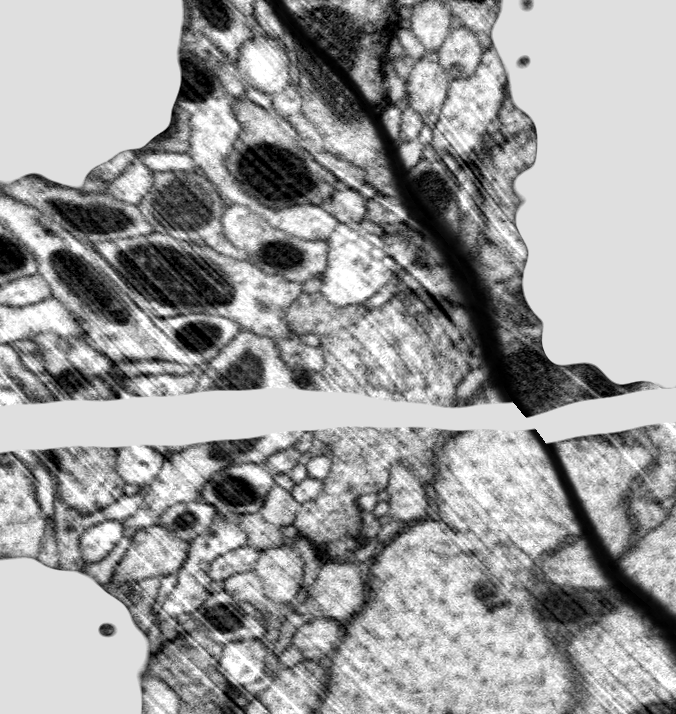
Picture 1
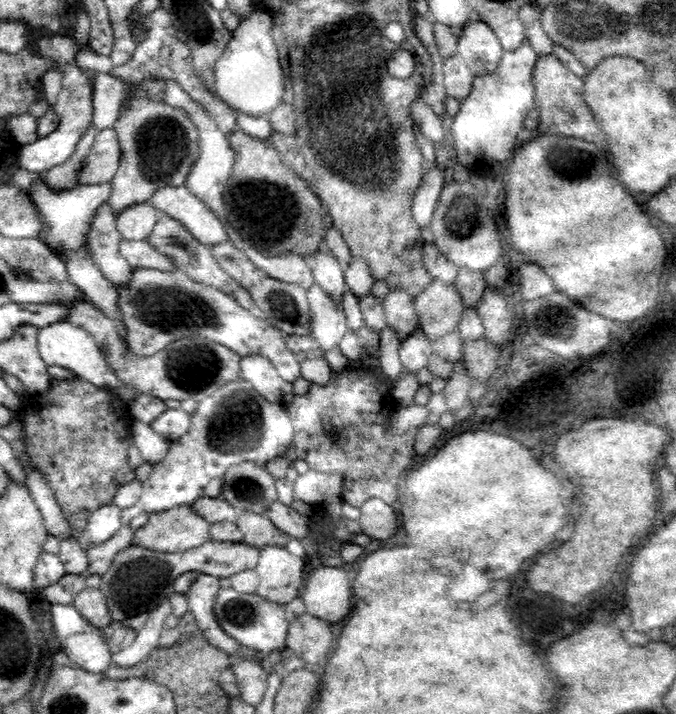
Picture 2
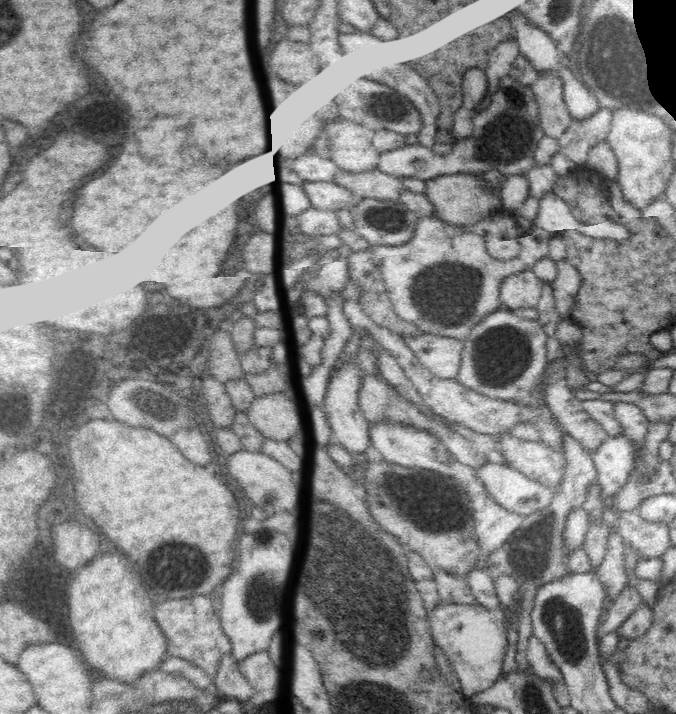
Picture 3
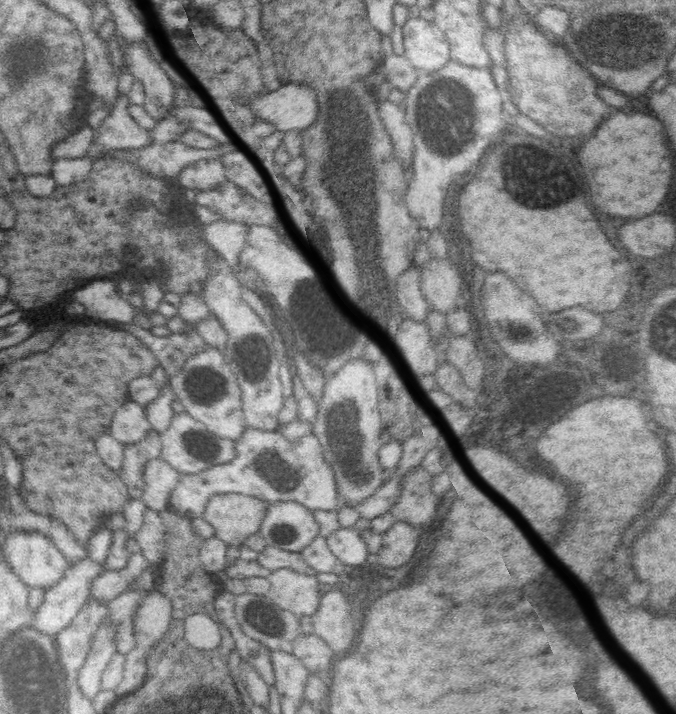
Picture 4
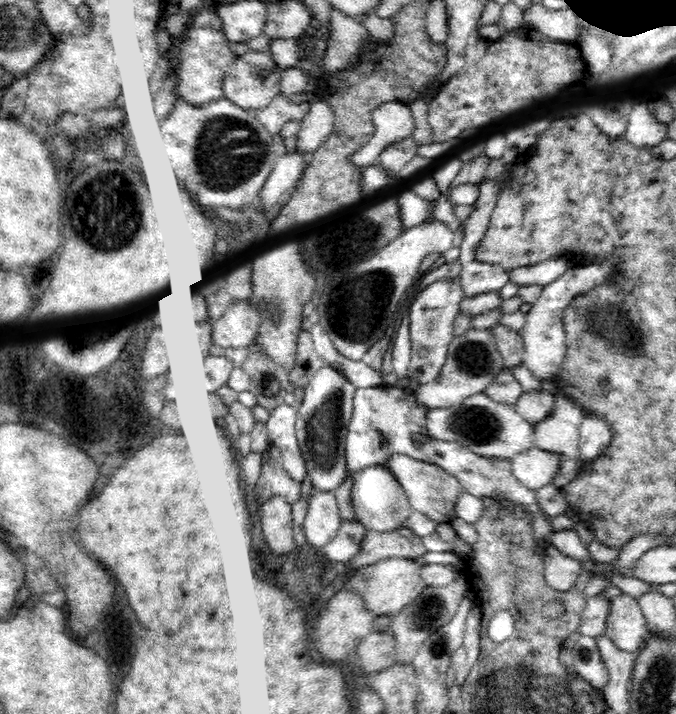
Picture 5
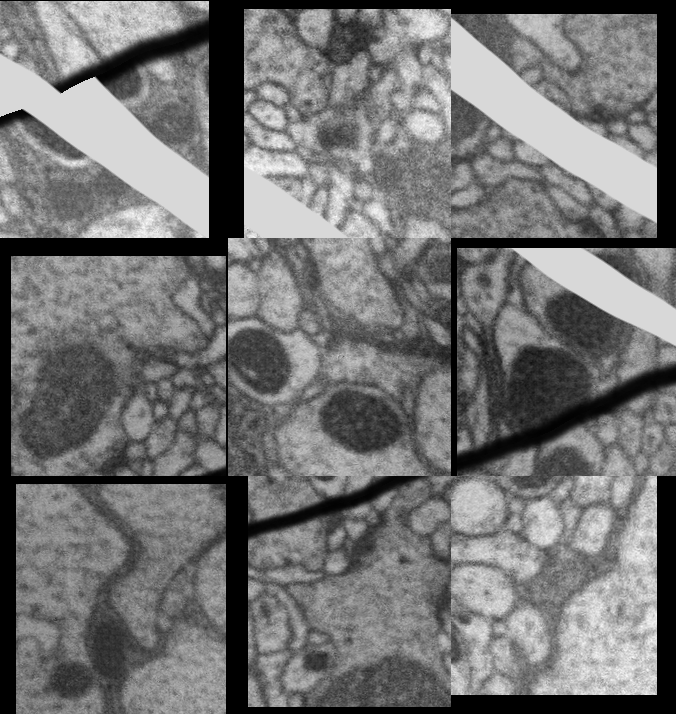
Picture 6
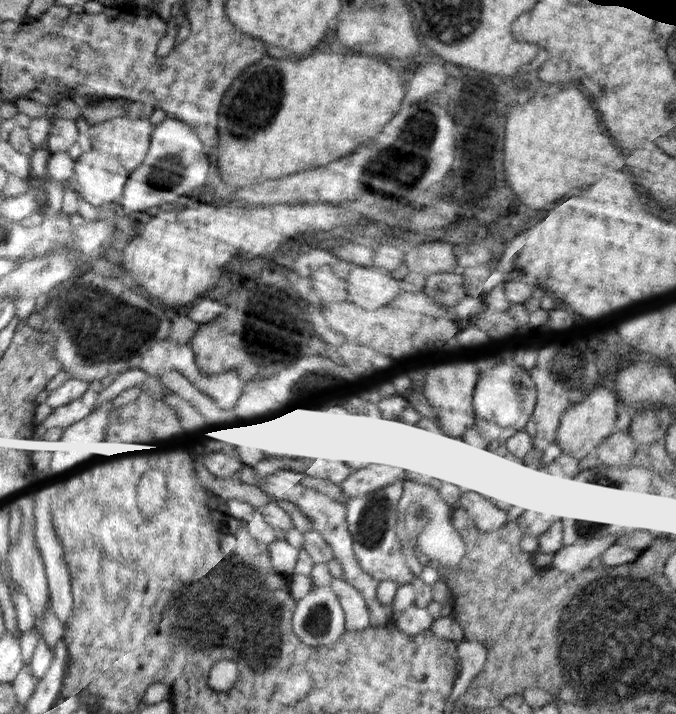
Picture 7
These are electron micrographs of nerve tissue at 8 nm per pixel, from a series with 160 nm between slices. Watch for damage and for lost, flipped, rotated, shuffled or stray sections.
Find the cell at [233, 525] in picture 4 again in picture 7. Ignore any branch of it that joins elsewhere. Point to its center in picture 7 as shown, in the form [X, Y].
[450, 392]

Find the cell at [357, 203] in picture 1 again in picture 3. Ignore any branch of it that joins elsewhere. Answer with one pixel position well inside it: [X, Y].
[350, 429]

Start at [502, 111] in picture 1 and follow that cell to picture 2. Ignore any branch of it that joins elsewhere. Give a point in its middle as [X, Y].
[558, 94]

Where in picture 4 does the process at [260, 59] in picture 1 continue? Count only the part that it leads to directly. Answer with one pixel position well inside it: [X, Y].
[292, 109]

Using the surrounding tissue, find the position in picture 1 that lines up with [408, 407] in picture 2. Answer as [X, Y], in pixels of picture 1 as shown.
[453, 355]

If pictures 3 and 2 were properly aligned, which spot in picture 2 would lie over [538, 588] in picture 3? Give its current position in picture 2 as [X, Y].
[176, 120]

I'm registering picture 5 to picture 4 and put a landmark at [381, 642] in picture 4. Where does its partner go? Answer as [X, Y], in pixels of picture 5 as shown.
[285, 641]

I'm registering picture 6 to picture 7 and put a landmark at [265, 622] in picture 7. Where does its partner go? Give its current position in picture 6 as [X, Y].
[66, 431]

